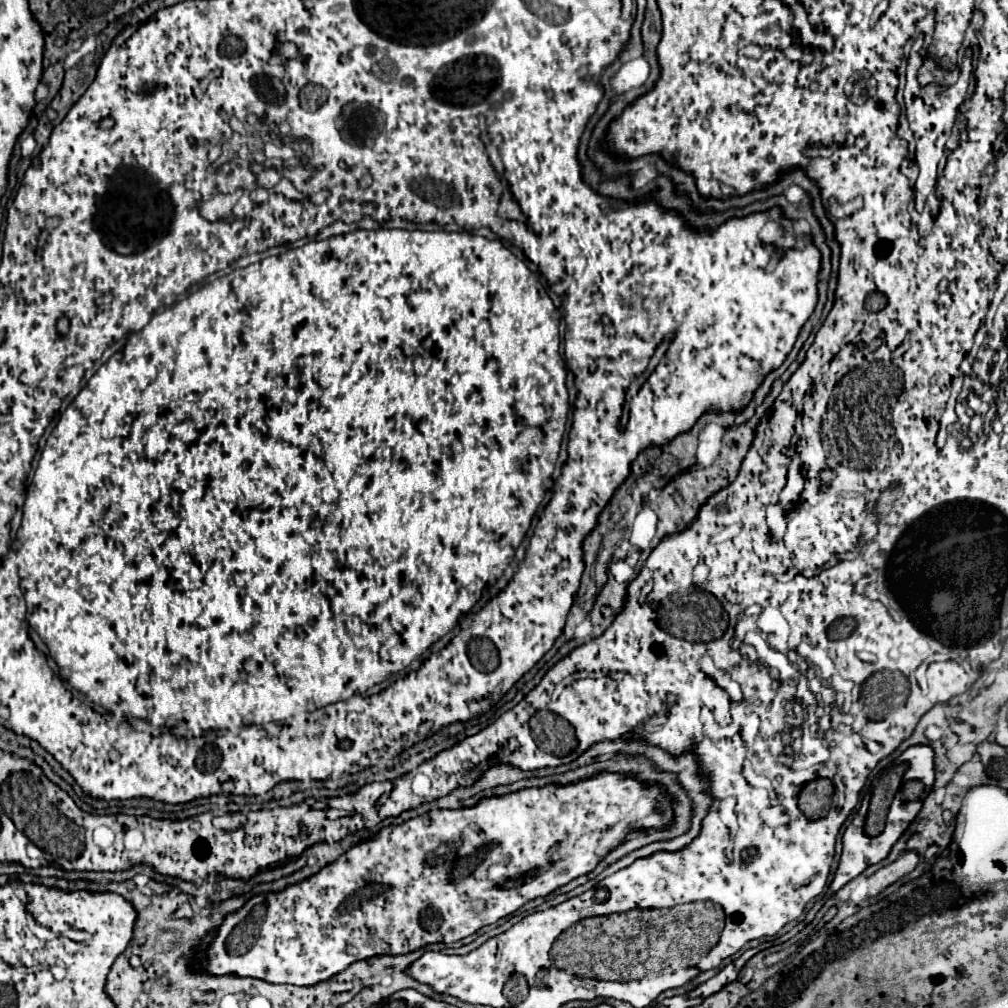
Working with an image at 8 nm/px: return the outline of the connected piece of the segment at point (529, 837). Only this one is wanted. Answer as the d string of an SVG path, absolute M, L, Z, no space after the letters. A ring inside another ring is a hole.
M601 771L599 775L593 775L589 779L575 781L575 783L569 783L569 785L551 783L551 785L545 785L545 787L525 787L525 789L519 789L519 791L509 793L509 795L483 797L473 807L435 809L435 811L427 813L429 825L425 823L425 815L413 817L413 819L409 819L409 821L405 821L401 825L387 825L381 831L377 831L371 839L353 845L347 853L343 853L337 861L325 865L319 873L315 873L315 875L311 875L311 877L307 877L307 879L303 879L299 883L287 885L279 893L255 895L239 911L227 913L223 923L219 925L213 941L207 947L197 945L193 949L193 959L189 961L189 969L195 971L195 973L203 971L203 973L209 973L209 975L215 975L215 977L237 975L237 977L261 979L261 981L267 981L267 983L291 983L291 985L299 985L299 987L311 987L311 985L327 981L333 975L345 971L355 961L363 961L363 959L377 957L377 955L405 955L405 953L413 953L413 951L417 951L417 949L421 949L425 945L431 945L431 943L455 943L455 941L459 941L459 939L463 939L467 935L473 935L483 925L493 925L499 919L511 915L513 911L523 907L527 901L531 901L535 897L545 897L545 895L553 893L555 889L567 885L575 877L589 875L609 851L617 849L625 841L627 833L631 833L631 831L655 831L655 829L661 831L665 827L671 827L673 821L675 821L673 803L675 803L675 797L673 797L673 793L669 793L669 789L663 783L647 785L645 781L639 781L637 777L633 777L633 773ZM495 865L499 865L501 871L491 871ZM535 869L539 869L539 873L535 877L525 879L525 883L521 887L517 887L517 889L499 889L497 887L507 879L515 879L515 877L525 875L525 873L535 871ZM477 901L483 903L481 911L475 909Z

